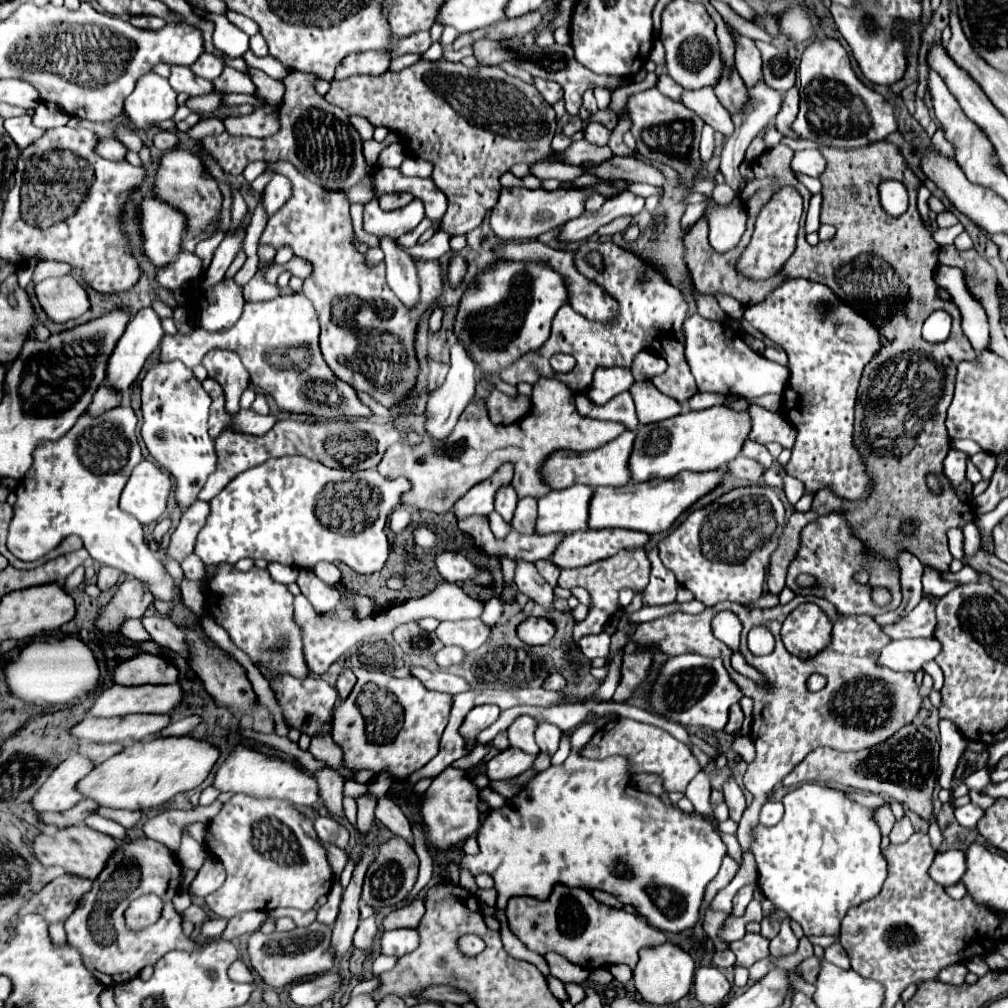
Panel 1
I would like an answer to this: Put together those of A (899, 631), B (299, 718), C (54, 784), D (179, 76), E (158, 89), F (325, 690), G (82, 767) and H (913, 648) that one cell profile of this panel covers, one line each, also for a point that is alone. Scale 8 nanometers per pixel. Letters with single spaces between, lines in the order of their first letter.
A
B F
C G
D
E
H

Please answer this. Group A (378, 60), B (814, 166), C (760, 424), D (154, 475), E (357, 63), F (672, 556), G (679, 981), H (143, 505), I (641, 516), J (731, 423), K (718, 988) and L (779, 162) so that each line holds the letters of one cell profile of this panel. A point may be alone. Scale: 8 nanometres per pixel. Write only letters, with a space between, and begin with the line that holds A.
A E
B
C
D H
F
G
I
J
K
L

